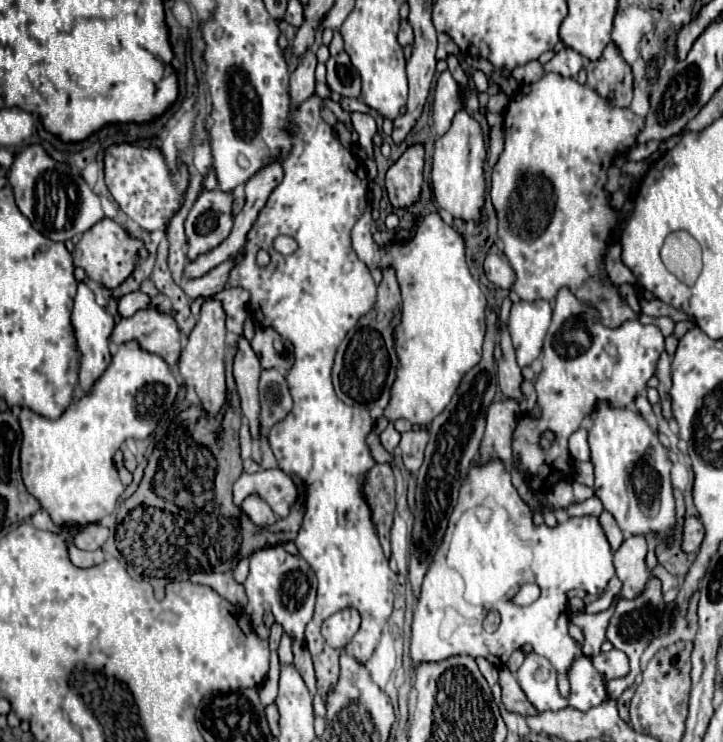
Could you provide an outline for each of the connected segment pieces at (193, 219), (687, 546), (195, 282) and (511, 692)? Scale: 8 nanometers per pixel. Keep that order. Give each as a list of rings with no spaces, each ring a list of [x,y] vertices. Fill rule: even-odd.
[[[202,191],[186,219],[188,259],[218,247],[232,229],[232,193]]]
[[[686,517],[682,549],[686,553],[696,553],[702,545],[702,539],[704,539],[704,525],[700,523],[700,519],[698,517]]]
[[[224,261],[218,267],[214,267],[212,271],[208,271],[206,275],[198,277],[198,279],[190,279],[182,289],[186,291],[186,295],[190,299],[196,299],[198,295],[216,295],[218,291],[222,291],[226,287],[226,275],[230,273],[230,267],[234,267],[234,263]]]
[[[506,665],[500,667],[500,687],[502,687],[502,701],[508,711],[518,715],[536,715],[538,711],[532,707],[532,703],[526,699],[524,691],[520,689],[518,681],[510,673]]]

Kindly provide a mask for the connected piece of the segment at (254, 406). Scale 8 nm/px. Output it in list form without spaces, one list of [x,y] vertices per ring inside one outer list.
[[[238,337],[238,351],[234,357],[234,379],[238,395],[242,401],[242,413],[250,421],[250,433],[258,439],[260,429],[260,401],[258,401],[258,379],[260,379],[260,361],[254,355],[250,343],[244,337]]]

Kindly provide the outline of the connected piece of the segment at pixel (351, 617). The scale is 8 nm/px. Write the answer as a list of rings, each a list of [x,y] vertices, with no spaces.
[[[354,607],[336,611],[322,623],[322,637],[330,647],[344,647],[360,627],[360,615]]]

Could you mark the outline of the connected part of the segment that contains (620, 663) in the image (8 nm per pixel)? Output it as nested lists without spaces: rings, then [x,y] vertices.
[[[610,649],[606,653],[598,653],[594,657],[590,657],[596,671],[606,679],[616,679],[616,677],[624,677],[628,675],[628,657],[618,651],[618,649]]]

